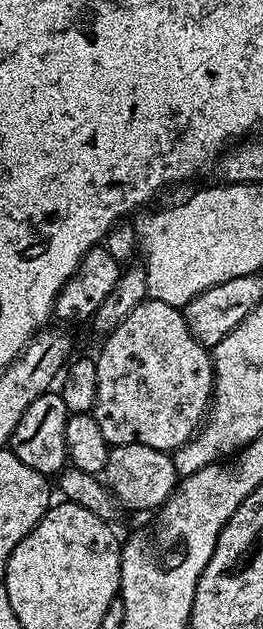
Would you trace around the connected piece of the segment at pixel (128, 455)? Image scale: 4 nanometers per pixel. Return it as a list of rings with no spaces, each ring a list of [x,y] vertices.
[[[117,444],[109,447],[102,480],[115,497],[117,505],[133,508],[136,512],[151,513],[159,510],[170,498],[178,483],[178,473],[175,459],[167,452],[141,444]]]

